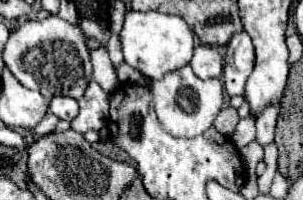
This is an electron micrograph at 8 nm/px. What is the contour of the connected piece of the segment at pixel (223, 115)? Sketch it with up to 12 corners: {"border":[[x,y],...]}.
{"border":[[233,106],[223,108],[215,118],[215,128],[231,136],[239,116]]}

